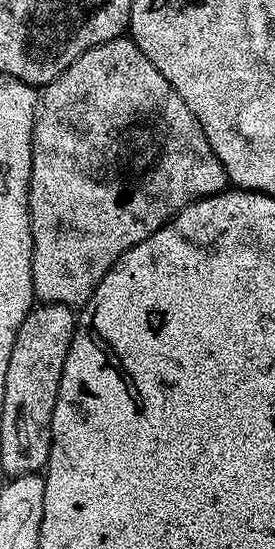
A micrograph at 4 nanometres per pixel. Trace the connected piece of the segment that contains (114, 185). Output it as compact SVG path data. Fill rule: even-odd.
M121 36L82 52L82 56L78 56L78 60L74 60L74 64L66 68L66 72L43 87L38 98L36 123L32 129L32 175L28 185L28 215L32 217L33 295L44 304L53 302L73 308L83 307L90 300L94 288L98 288L102 276L106 276L106 272L116 263L118 256L122 256L122 252L134 248L134 244L142 244L146 236L158 232L158 228L162 228L190 203L199 198L209 198L211 194L220 194L229 189L229 186L226 168L222 168L218 156L214 156L214 148L210 148L210 140L206 140L202 124L198 124L194 112L186 108L186 100L182 100L178 92L174 92L170 80L166 80L166 76L162 76L162 72L158 72L158 68L154 68L154 64L146 60L146 56L142 56L131 37Z

